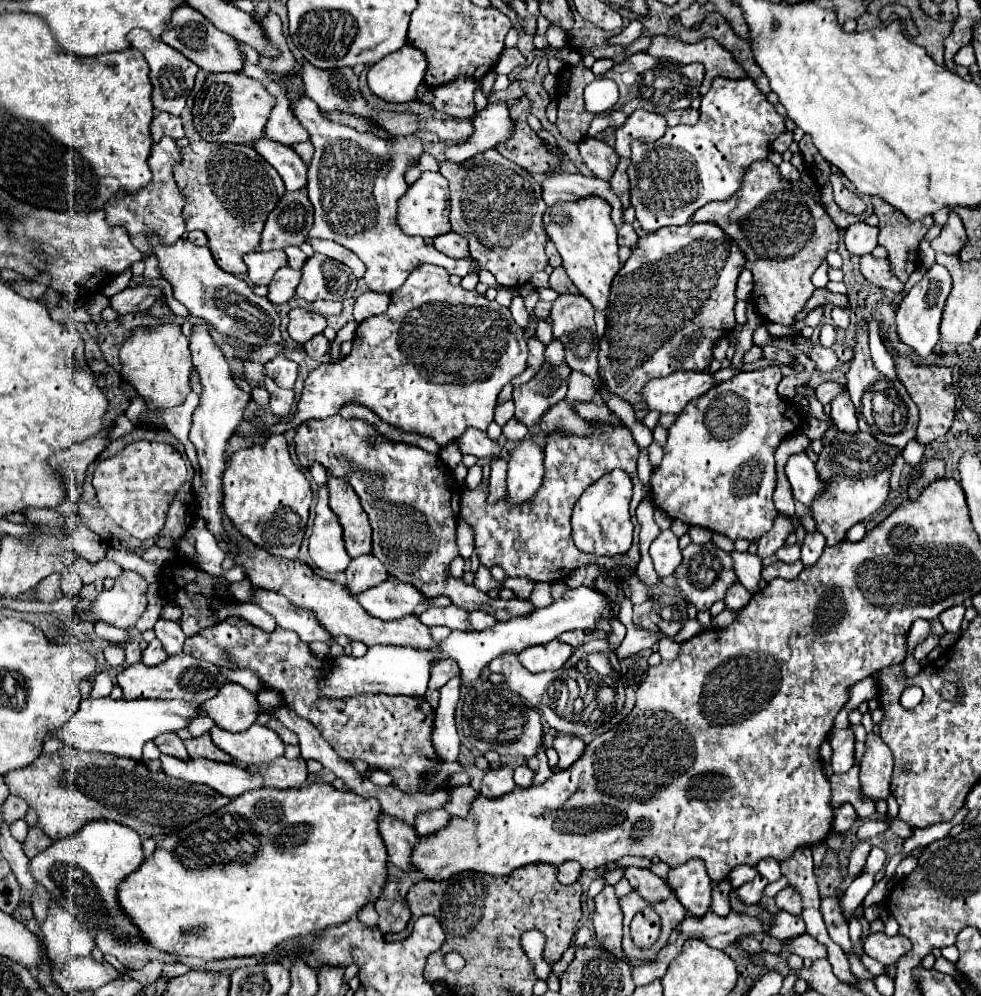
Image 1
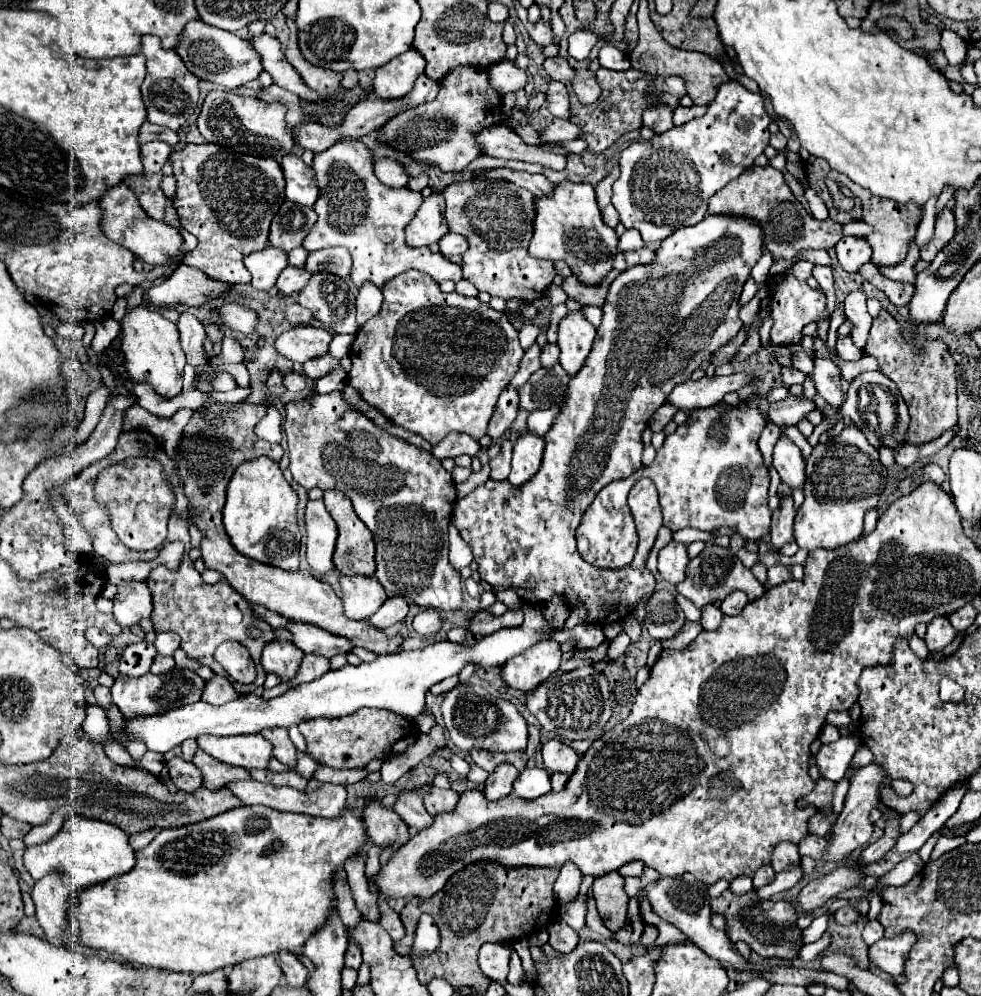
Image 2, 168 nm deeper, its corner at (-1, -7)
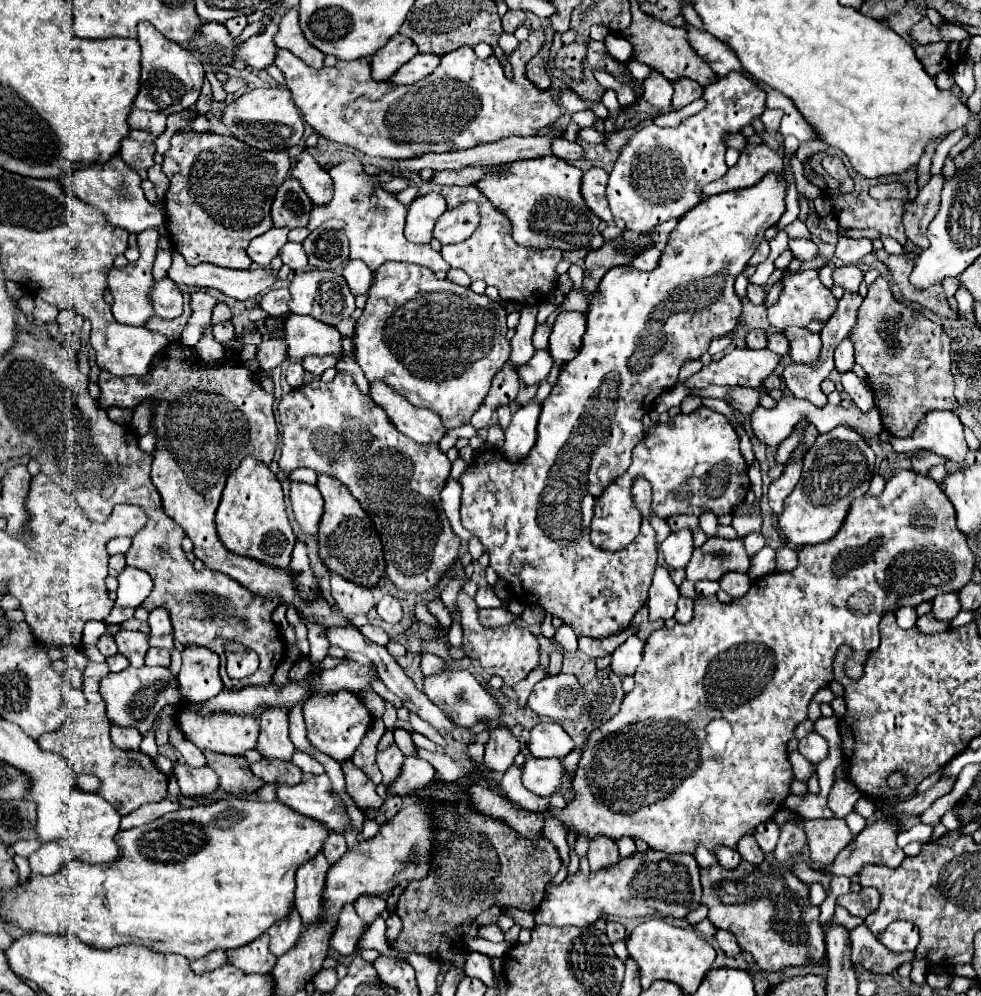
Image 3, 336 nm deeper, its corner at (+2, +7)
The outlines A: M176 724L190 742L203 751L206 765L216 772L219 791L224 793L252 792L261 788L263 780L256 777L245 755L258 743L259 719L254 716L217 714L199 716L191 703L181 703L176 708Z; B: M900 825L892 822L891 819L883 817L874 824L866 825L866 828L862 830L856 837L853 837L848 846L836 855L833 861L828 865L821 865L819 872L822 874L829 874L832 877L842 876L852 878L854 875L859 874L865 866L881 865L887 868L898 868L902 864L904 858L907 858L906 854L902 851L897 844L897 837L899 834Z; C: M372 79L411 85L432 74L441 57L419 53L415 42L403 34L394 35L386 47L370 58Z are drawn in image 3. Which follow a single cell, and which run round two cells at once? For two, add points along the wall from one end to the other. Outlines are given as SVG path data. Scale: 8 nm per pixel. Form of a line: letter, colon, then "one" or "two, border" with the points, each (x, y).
A: two, border (203, 751), (211, 750), (220, 753), (244, 755)
B: one
C: two, border (418, 53), (404, 63), (390, 77), (391, 80)

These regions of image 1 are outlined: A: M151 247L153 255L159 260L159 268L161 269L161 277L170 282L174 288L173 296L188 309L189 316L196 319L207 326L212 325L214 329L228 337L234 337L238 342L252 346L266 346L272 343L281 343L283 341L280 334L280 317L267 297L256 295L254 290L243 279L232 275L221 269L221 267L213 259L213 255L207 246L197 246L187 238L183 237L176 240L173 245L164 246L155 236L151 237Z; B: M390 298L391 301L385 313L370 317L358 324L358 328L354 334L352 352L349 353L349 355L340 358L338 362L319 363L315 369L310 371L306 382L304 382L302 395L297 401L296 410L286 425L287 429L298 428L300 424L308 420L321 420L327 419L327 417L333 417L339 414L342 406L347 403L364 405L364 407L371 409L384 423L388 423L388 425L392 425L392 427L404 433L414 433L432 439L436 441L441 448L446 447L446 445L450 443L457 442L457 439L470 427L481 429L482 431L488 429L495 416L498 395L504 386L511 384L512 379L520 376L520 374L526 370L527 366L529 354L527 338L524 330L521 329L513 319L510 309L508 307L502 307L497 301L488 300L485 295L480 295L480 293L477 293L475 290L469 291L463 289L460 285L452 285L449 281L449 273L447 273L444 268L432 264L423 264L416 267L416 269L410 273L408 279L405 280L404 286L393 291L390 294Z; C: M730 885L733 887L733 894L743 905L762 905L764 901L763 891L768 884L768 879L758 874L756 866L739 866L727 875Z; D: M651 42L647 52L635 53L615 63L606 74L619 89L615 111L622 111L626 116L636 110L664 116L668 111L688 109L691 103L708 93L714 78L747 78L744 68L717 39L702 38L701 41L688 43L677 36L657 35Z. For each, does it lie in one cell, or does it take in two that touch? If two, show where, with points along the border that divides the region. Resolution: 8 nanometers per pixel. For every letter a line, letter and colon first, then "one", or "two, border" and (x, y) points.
A: one
B: one
C: two, border (757, 873), (751, 880), (738, 886), (736, 885), (733, 888)
D: two, border (646, 52), (658, 58), (681, 63), (697, 61), (704, 68), (698, 89), (700, 96)

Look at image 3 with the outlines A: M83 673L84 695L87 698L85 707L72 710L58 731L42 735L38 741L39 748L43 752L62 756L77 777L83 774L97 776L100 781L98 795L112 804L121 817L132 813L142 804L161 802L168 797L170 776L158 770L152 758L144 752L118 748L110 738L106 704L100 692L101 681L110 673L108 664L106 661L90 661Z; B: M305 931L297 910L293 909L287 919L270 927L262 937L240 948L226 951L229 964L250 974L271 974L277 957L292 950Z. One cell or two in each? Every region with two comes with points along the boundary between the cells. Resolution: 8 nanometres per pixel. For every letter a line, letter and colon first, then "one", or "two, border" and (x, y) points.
A: one
B: two, border (266, 933), (268, 936), (268, 949), (276, 957)

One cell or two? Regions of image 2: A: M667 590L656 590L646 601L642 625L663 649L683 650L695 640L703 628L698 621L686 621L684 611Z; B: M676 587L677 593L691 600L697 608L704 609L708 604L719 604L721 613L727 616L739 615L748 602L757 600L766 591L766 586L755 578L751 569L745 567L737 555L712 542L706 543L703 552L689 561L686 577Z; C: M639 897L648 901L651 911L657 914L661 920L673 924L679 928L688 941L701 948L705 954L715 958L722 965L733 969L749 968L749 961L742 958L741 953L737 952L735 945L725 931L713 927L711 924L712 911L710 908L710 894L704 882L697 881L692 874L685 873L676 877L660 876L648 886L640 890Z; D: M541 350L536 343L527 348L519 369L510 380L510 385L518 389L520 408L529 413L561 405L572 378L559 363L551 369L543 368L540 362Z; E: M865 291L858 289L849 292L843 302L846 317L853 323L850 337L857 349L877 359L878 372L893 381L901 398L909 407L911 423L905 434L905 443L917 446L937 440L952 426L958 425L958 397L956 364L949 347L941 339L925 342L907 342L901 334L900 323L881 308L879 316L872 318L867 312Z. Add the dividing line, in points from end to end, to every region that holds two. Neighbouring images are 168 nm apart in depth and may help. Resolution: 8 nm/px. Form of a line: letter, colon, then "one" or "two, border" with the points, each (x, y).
A: two, border (686, 621), (673, 636), (660, 641)
B: two, border (750, 600), (741, 590), (736, 590), (731, 591), (719, 603)
C: one
D: two, border (542, 367), (539, 367), (518, 389)
E: two, border (873, 318), (867, 335), (863, 351)

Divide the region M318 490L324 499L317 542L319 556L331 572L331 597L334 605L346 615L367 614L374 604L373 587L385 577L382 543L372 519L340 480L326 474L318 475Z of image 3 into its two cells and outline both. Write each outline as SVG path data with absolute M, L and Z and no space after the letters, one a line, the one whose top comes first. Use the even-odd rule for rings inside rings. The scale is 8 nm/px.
M326 474L318 475L318 490L324 499L317 542L319 556L328 571L362 586L375 587L385 577L382 543L372 519L340 480Z
M331 573L331 597L334 605L346 615L367 614L374 604L373 587L354 584L347 577Z

